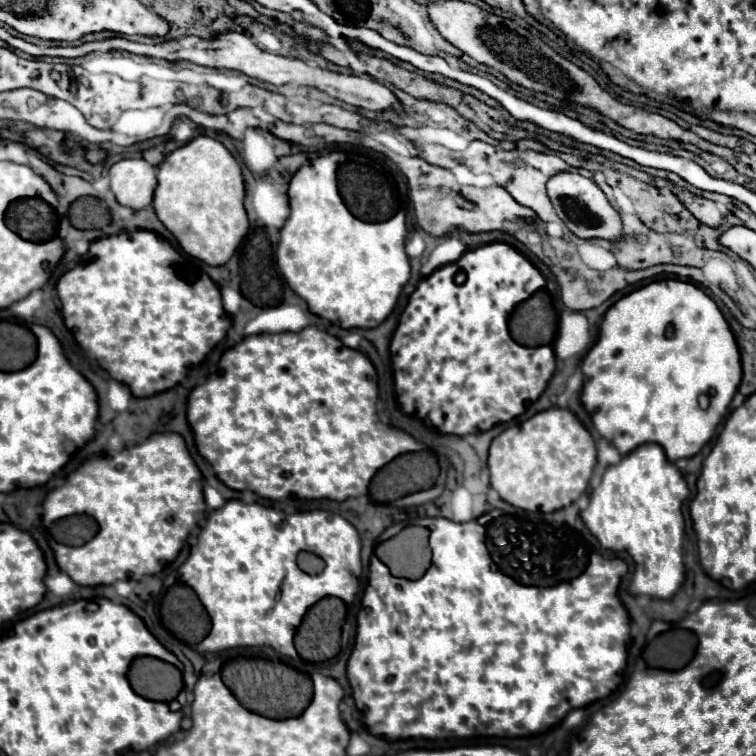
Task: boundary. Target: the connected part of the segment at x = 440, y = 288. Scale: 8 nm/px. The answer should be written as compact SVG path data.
M502 242L464 252L454 264L426 276L410 296L390 344L398 408L416 412L416 418L424 424L442 428L442 434L450 436L478 434L520 416L526 404L534 402L546 388L556 358L552 346L526 348L516 344L508 332L508 316L516 302L528 300L544 286L542 274L512 246Z

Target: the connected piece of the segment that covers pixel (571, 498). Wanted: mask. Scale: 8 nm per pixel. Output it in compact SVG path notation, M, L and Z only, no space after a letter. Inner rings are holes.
M550 408L522 424L506 428L492 440L488 452L490 486L514 508L550 514L576 502L586 490L596 464L596 446L588 430L570 410Z

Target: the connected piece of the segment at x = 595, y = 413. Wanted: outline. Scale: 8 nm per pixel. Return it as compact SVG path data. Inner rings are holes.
M658 280L658 282L650 282L648 286L642 286L634 292L630 292L628 296L620 298L604 316L602 324L600 324L600 332L598 332L598 340L596 344L588 350L584 362L582 362L582 374L584 374L584 386L582 386L582 394L580 394L580 402L584 406L586 412L590 412L592 416L592 422L594 422L594 428L598 430L598 434L608 440L614 448L618 448L618 452L624 456L628 452L632 452L636 446L642 446L642 444L658 444L664 448L666 452L666 458L668 462L676 462L680 458L692 458L696 456L702 446L714 436L722 416L726 414L728 410L728 404L732 400L732 396L736 394L738 390L738 384L740 384L740 378L742 378L742 368L740 368L740 350L736 346L736 340L722 316L722 312L718 310L716 302L704 294L700 288L696 288L694 284L690 282L680 282L680 280ZM700 394L706 394L710 398L710 406L706 410L702 410L698 406L698 396Z

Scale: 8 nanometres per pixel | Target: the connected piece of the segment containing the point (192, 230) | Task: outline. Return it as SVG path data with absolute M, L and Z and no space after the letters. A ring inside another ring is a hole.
M198 136L174 150L158 166L154 210L186 254L210 266L224 266L248 234L244 178L236 158L218 140L208 136Z

